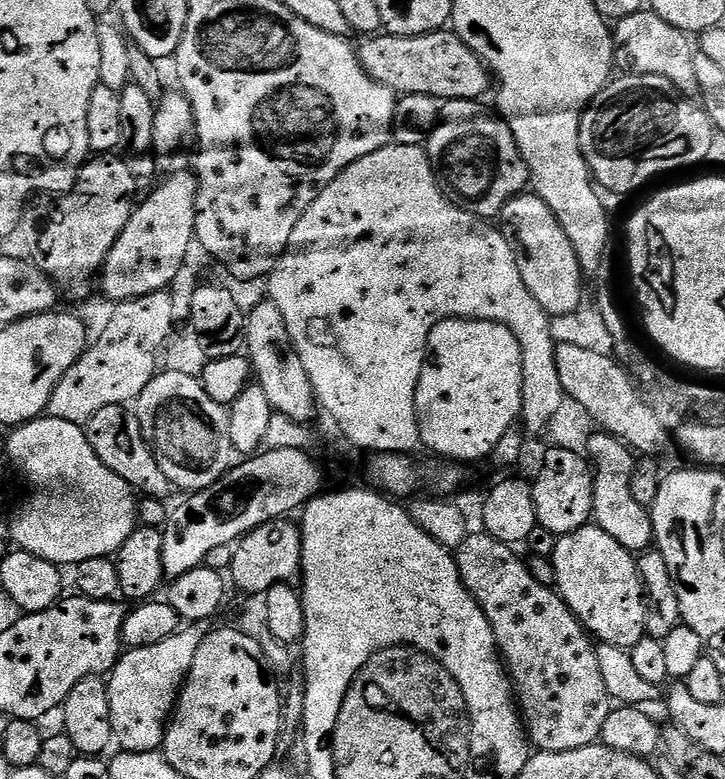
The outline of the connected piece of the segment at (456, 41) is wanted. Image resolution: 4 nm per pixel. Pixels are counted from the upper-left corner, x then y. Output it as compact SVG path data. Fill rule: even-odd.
M441 30L421 36L389 36L372 34L364 45L359 45L358 55L364 69L372 78L391 88L400 96L426 94L438 101L475 100L488 92L490 69L478 54L462 42L452 30Z

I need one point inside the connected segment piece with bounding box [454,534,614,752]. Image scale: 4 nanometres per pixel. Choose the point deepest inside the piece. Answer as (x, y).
(551, 659)

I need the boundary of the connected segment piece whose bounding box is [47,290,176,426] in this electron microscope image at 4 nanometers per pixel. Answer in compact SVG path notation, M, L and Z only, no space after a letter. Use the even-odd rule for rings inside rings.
M165 290L119 301L109 314L108 325L101 330L100 337L89 343L88 349L56 387L47 415L62 418L62 422L87 426L98 410L119 404L128 406L139 400L142 390L156 377L162 353L176 328L176 304L172 294Z

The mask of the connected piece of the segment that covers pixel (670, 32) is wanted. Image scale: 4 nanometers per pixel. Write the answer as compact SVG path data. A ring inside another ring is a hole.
M645 10L615 21L614 39L616 64L624 67L625 73L666 78L688 99L700 100L698 73L694 70L698 52L689 33L678 30L678 26L670 26L670 22L666 22L666 18L658 18L656 12Z

